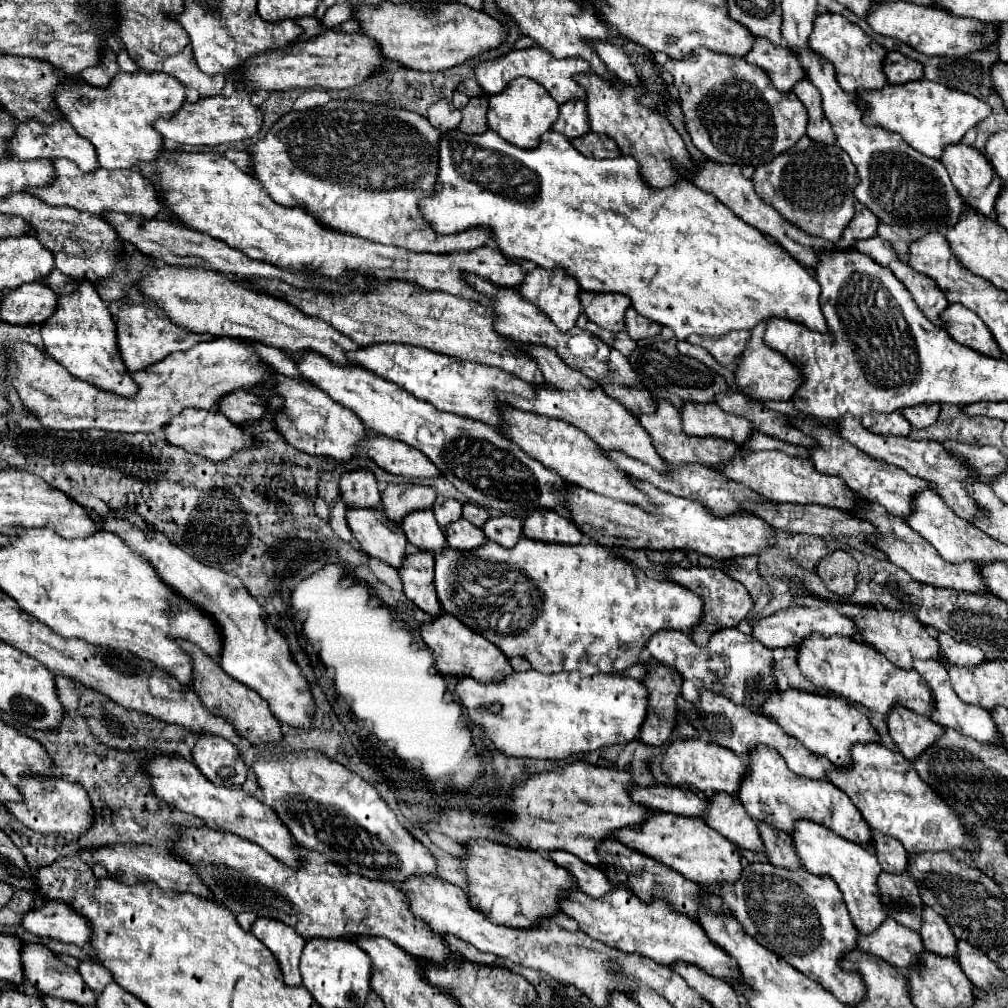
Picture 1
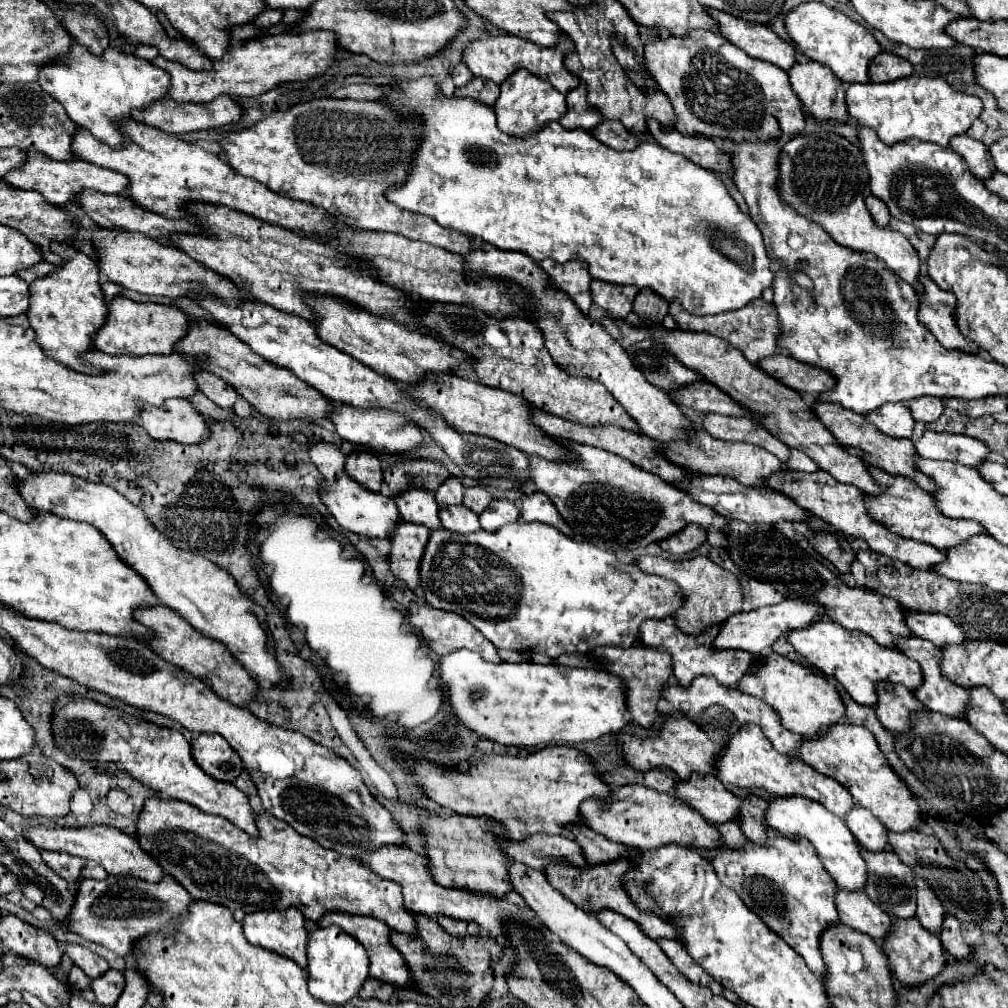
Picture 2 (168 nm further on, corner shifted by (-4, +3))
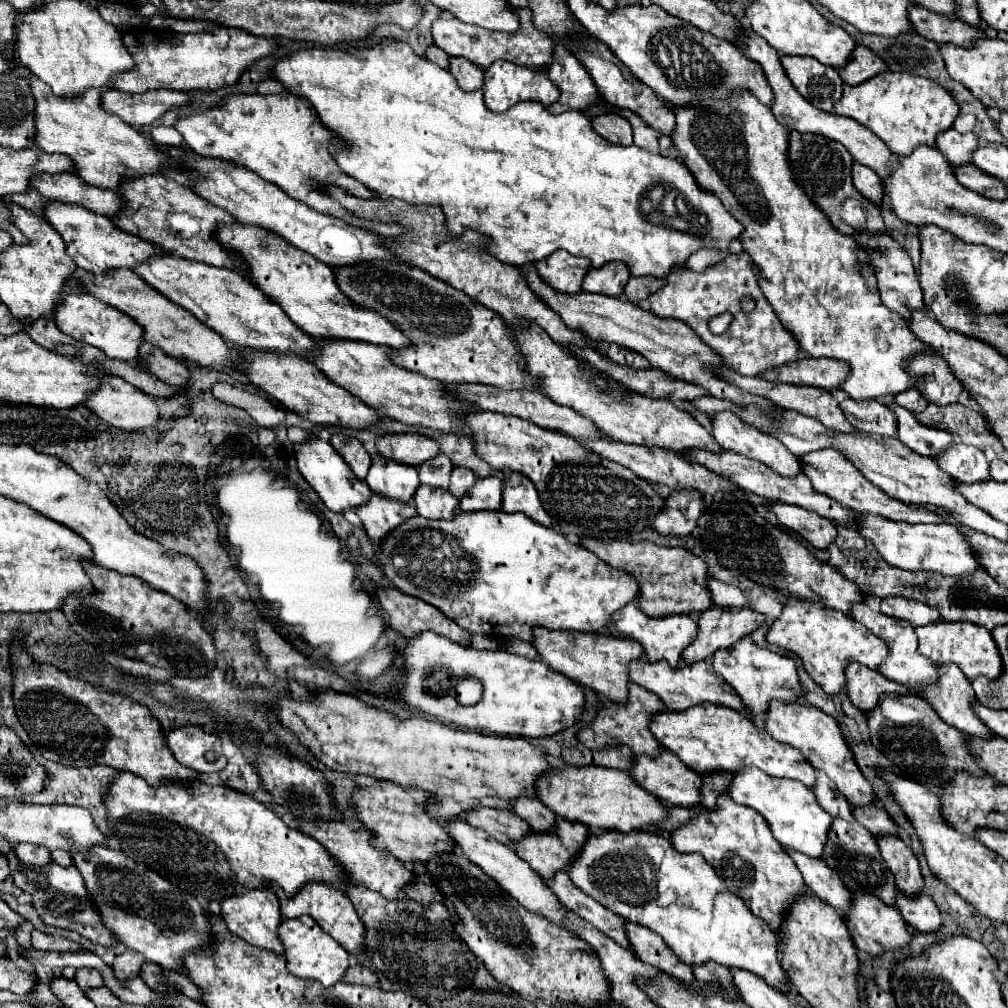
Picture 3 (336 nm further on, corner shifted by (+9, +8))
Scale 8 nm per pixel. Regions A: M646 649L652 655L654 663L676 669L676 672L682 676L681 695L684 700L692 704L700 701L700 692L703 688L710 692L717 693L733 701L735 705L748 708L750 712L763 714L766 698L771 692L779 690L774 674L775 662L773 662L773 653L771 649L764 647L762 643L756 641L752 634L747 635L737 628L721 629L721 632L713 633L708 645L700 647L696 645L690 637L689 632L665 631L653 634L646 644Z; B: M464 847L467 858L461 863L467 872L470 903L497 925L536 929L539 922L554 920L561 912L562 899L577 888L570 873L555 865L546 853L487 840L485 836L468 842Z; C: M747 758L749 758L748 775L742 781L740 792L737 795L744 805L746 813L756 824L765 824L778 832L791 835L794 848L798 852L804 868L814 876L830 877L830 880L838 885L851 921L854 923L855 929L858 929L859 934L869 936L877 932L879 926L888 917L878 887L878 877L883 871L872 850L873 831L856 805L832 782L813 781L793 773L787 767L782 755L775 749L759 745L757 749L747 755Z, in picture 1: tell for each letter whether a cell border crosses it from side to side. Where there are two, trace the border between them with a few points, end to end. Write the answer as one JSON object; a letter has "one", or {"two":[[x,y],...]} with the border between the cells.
{"A":"one","B":"one","C":{"two":[[791,834],[794,825],[800,819],[804,819],[823,824],[838,835],[871,849]]}}

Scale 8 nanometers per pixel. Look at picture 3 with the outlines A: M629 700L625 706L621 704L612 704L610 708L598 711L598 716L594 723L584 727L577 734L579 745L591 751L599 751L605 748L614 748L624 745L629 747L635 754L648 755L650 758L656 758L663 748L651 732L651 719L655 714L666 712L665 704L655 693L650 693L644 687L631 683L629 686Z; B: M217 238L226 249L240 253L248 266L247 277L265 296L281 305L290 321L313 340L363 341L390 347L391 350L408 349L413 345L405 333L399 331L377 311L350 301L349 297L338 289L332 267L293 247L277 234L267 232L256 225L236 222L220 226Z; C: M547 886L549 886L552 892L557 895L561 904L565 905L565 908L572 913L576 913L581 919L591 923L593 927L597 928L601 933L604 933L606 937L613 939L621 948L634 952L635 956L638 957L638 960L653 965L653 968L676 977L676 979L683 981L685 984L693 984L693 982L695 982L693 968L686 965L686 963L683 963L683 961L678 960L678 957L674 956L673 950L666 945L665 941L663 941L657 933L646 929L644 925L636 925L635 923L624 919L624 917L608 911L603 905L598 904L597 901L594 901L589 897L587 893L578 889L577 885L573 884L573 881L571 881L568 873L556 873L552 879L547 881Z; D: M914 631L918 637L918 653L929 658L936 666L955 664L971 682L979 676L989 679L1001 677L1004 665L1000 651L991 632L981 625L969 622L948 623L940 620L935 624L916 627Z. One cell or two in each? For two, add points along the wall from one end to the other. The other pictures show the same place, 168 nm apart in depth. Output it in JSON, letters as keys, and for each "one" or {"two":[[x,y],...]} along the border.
{"A":"one","B":"one","C":{"two":[[624,919],[622,927],[629,946],[633,951]]},"D":"one"}

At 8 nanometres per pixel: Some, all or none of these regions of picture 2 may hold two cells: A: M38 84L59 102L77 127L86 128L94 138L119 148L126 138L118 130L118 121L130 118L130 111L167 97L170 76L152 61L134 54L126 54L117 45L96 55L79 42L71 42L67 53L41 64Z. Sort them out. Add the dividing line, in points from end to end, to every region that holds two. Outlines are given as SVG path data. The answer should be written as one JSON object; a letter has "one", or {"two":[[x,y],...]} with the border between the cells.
{"A":"one"}

